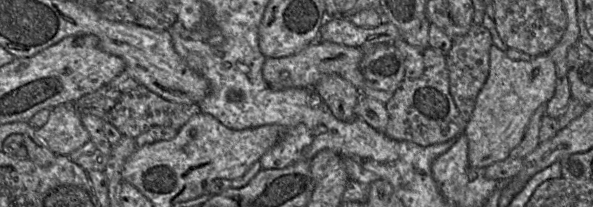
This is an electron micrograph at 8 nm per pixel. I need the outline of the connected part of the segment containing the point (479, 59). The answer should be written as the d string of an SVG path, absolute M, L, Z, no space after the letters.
M475 23L465 35L451 40L452 47L445 55L449 73L449 91L461 117L468 121L474 110L477 96L489 74L489 51L493 40L487 28Z

